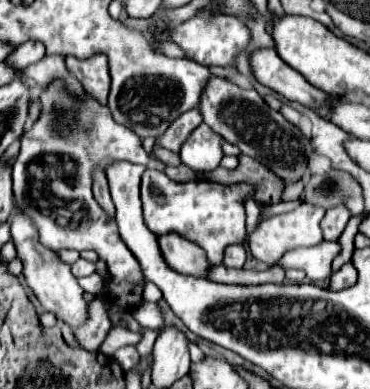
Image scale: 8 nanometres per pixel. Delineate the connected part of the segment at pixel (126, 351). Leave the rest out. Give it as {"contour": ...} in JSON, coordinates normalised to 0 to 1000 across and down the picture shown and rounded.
{"contour":[[[330,889],[330,895],[319,895],[314,910],[308,910],[308,920],[324,931],[324,941],[335,951],[351,951],[378,925],[378,915],[368,905],[368,889]]]}

